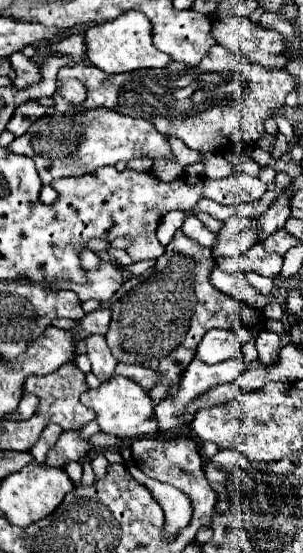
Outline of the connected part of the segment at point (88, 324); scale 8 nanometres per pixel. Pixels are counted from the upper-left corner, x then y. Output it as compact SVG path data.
M98 309L92 313L86 313L76 327L76 335L74 335L74 343L76 339L82 339L90 333L98 333L98 335L106 335L108 331L108 323L110 323L110 309Z

